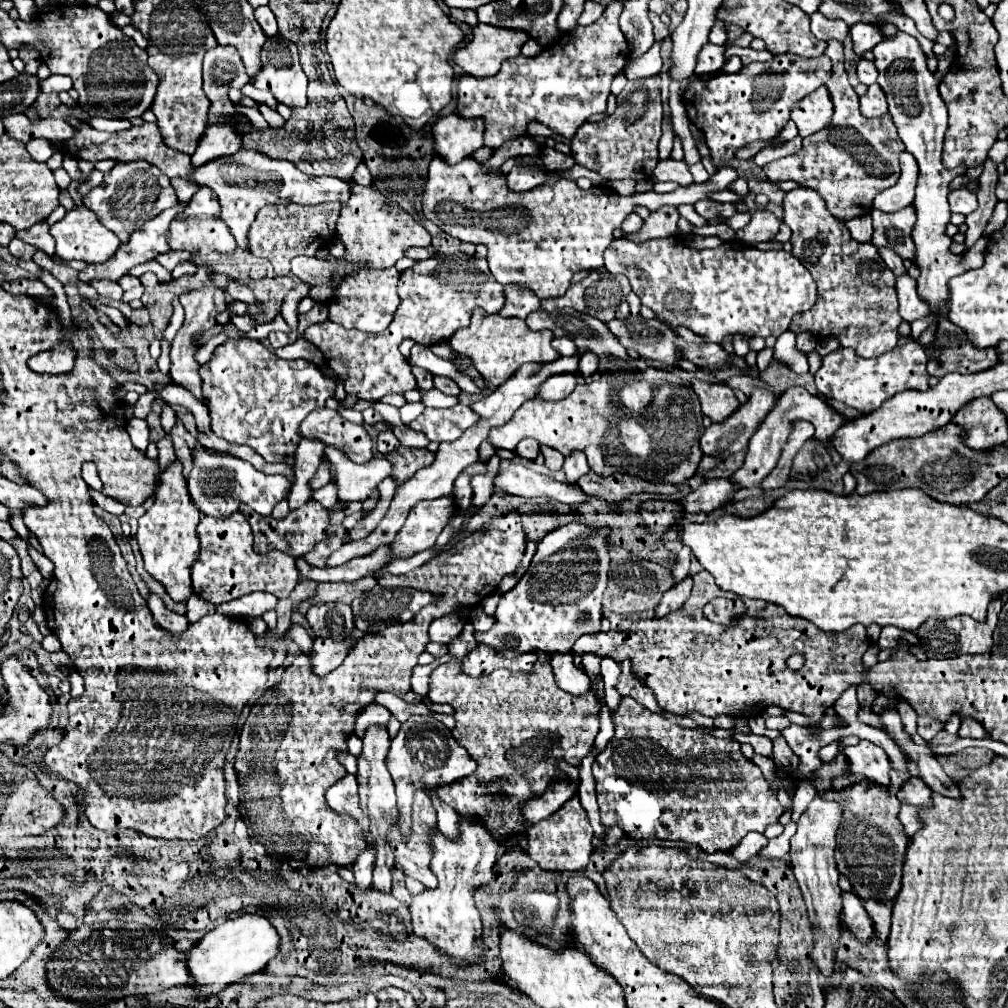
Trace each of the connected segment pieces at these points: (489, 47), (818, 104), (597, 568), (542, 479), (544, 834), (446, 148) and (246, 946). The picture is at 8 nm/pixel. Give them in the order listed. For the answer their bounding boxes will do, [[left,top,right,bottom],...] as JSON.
[[453,24,529,78],[791,86,833,138],[477,522,609,654],[493,464,589,506],[527,796,593,872],[433,114,483,164],[187,914,279,1000]]

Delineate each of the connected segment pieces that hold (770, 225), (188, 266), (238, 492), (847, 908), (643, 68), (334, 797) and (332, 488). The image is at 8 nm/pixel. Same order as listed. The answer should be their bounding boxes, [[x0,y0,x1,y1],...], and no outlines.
[[737,209,781,246],[171,261,198,280],[187,450,291,518],[843,892,875,942],[623,44,661,80],[327,776,369,834],[313,482,339,508]]

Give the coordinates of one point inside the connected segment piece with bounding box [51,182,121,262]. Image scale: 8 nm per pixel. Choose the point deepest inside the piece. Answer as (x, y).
(79, 236)

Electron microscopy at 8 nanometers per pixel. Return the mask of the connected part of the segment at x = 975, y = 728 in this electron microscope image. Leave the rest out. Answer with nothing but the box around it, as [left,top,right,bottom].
[959,718,985,738]

